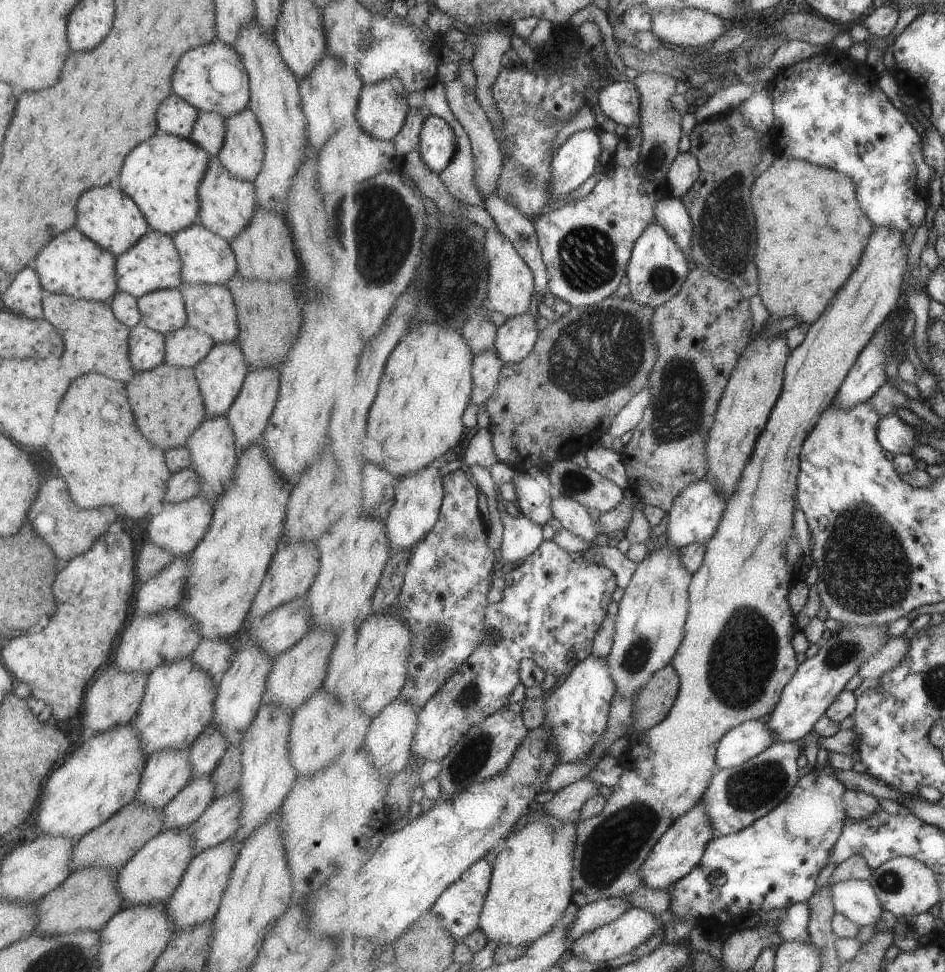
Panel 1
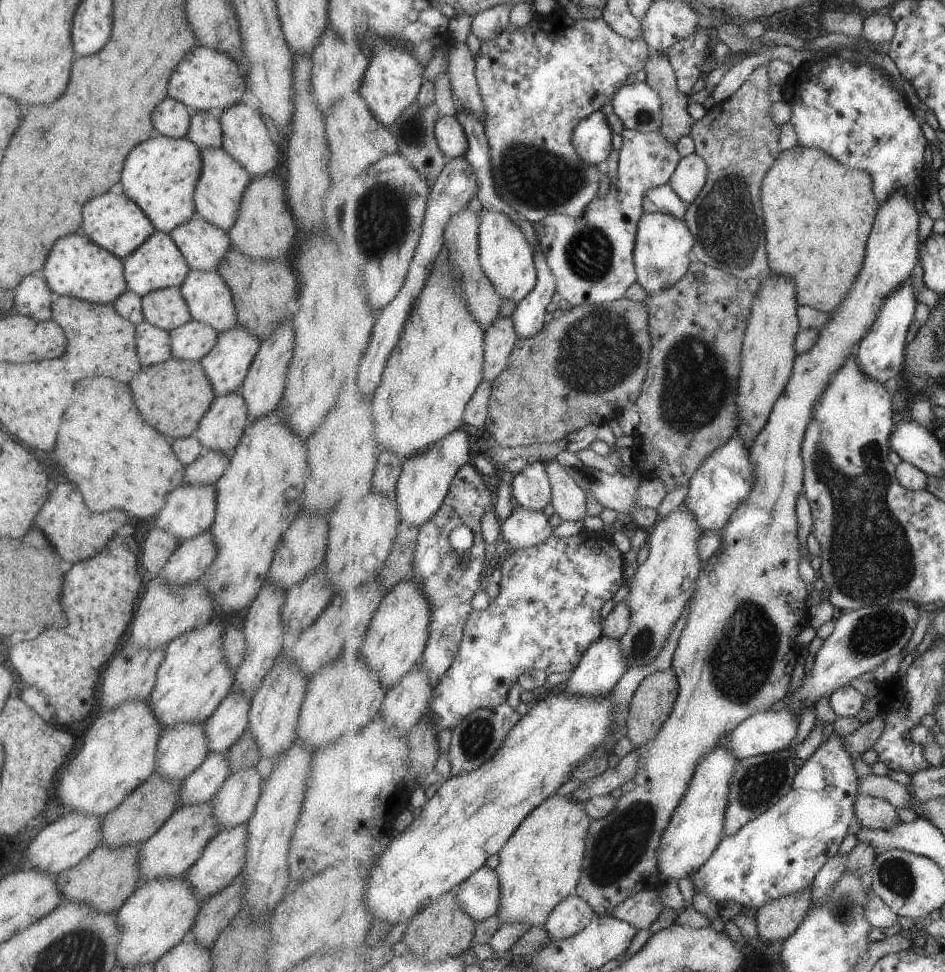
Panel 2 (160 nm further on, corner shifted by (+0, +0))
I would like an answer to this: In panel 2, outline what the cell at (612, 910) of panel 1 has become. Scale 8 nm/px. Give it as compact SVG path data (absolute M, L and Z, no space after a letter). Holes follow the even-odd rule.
M657 886L648 888L621 902L609 916L635 924L635 928L646 932L653 922L661 916L663 904L657 894Z

